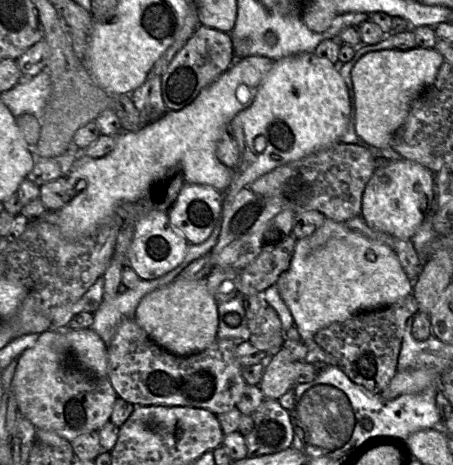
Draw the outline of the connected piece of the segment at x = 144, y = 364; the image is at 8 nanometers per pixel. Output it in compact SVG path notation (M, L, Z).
M124 318L106 346L108 379L117 397L132 405L198 408L218 416L236 407L247 386L235 358L237 341L231 339L217 339L206 350L181 357L150 340L134 318Z

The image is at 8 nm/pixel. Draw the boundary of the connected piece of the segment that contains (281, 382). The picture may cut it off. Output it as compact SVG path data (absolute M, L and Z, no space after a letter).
M281 349L266 360L259 384L265 399L278 400L296 386L296 361L288 351Z

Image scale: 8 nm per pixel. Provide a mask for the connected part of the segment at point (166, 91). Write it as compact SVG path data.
M199 26L185 45L175 54L161 76L161 94L168 111L190 105L200 92L223 74L233 63L230 34L206 26Z

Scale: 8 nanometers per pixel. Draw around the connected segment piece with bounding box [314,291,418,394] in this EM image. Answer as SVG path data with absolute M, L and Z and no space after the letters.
M412 291L387 307L359 312L346 321L330 324L316 332L314 341L337 359L338 367L352 382L374 394L380 394L397 372L406 322L417 311L418 304Z

